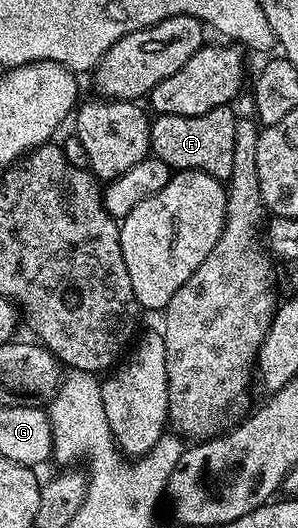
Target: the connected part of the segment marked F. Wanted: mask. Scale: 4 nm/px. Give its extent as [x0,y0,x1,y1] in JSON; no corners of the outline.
[151,105,235,183]

